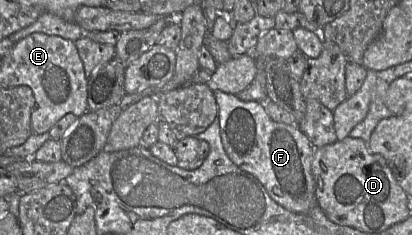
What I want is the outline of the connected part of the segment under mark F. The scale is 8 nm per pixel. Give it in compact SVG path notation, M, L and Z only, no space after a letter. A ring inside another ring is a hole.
M213 91L218 105L220 137L228 157L242 170L254 175L267 190L269 196L285 209L294 213L305 213L315 205L315 181L311 173L311 162L315 147L297 125L273 121L265 110L265 103L243 101L234 94Z

